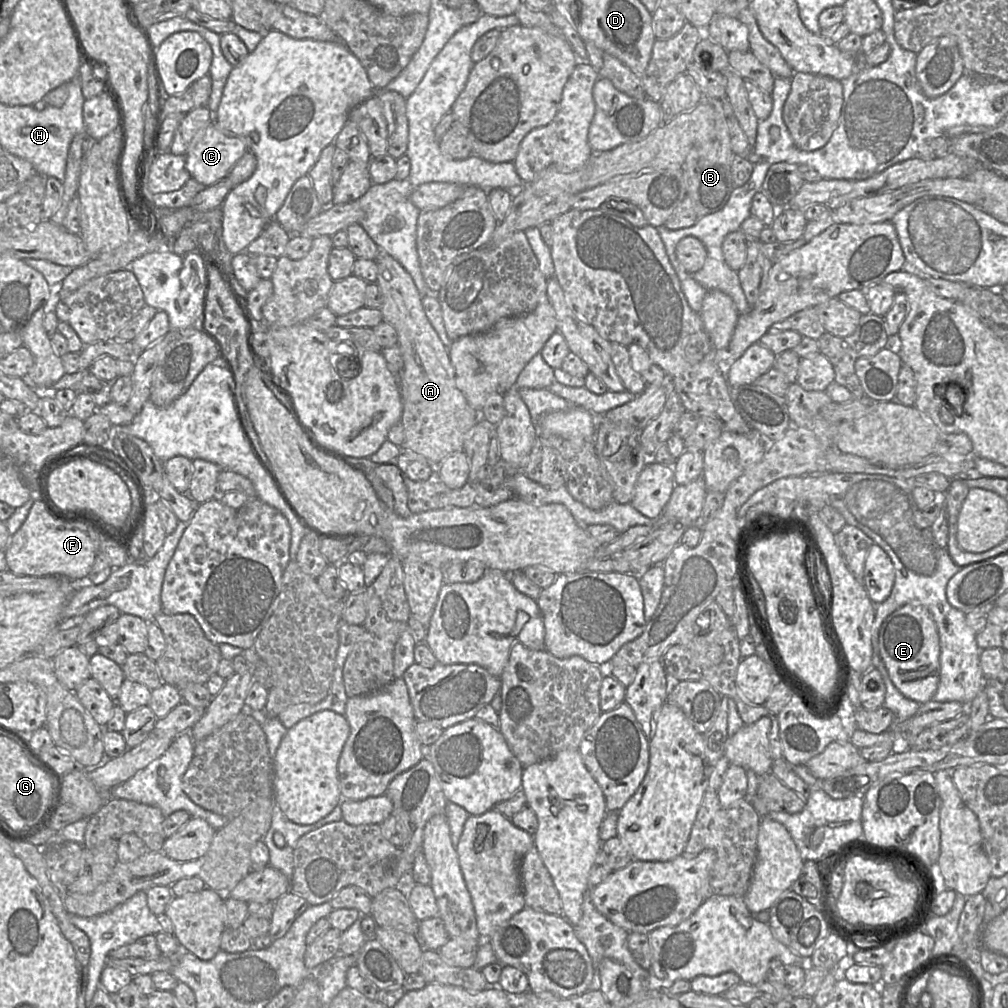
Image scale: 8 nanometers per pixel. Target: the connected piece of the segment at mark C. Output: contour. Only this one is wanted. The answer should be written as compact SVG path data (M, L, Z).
M212 123L190 145L185 157L185 168L191 177L204 186L214 185L225 179L234 165L249 151L250 138L225 134Z

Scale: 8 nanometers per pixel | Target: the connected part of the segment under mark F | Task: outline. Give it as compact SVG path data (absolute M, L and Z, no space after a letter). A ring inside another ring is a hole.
M36 500L4 551L7 570L19 576L58 576L72 582L84 582L98 554L101 539L92 528L82 523L57 520L45 502Z

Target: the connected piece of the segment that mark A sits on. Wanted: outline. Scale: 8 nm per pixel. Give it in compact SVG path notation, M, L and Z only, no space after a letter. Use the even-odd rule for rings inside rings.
M381 252L377 264L376 284L382 294L380 307L383 321L392 325L398 334L404 366L400 374L403 413L403 449L417 453L432 467L449 455L462 451L466 433L480 420L480 412L471 408L457 387L455 370L448 348L429 322L420 295L411 275L393 257Z

